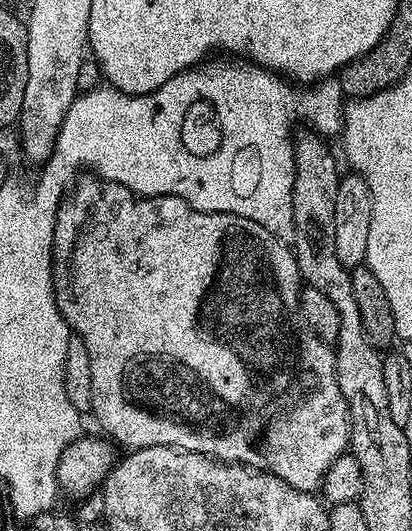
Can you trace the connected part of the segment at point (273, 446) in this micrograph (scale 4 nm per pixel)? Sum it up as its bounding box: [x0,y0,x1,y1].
[51,174,351,493]

